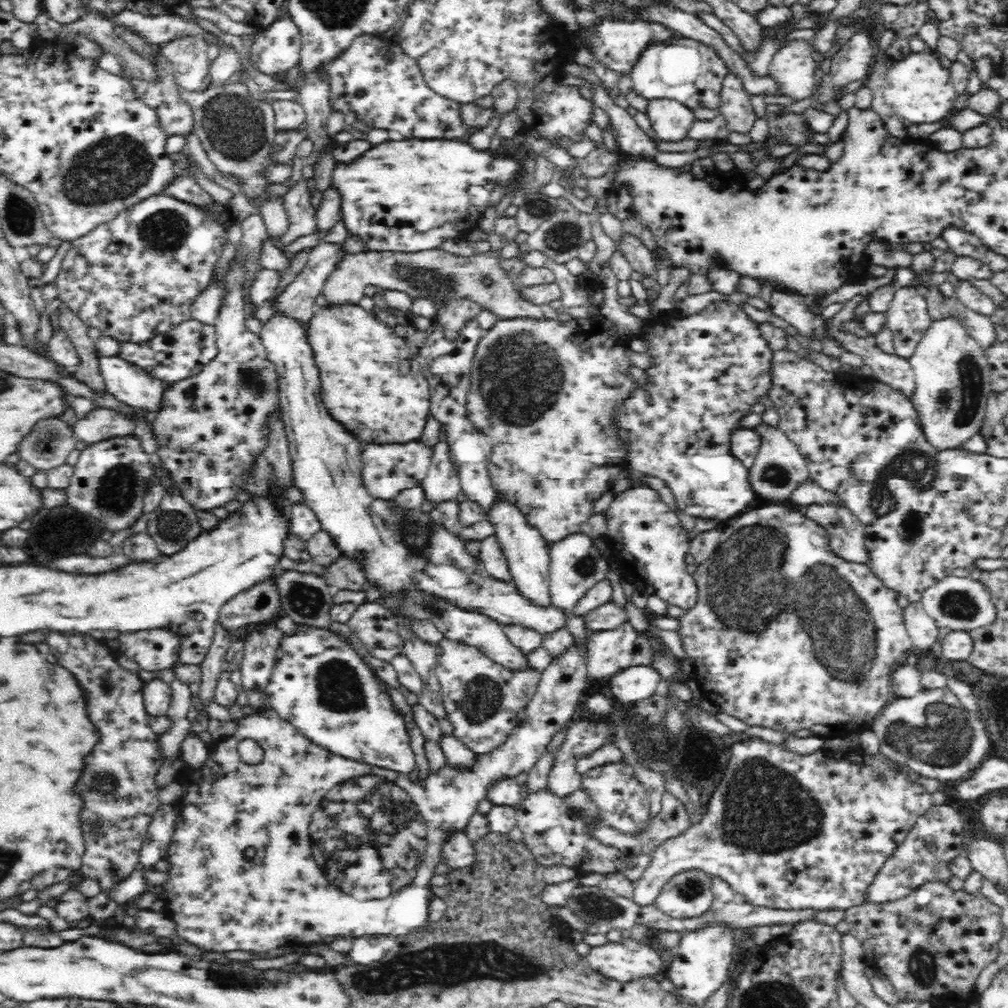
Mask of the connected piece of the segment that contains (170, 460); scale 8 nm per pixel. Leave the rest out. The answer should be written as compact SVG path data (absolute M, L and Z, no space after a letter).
M235 267L231 275L232 292L226 297L213 324L217 332L217 353L196 374L170 383L162 391L151 422L158 447L156 458L170 470L173 480L181 487L180 495L202 515L236 500L238 492L246 488L248 478L255 474L256 460L270 445L270 420L281 412L280 375L276 363L268 358L259 333L247 325L249 316L246 315L244 293L236 288L242 279L243 272Z

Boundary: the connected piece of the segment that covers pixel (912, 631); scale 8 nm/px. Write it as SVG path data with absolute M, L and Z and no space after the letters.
M919 601L906 604L903 608L902 616L904 626L911 636L914 651L930 650L930 646L934 644L938 637L938 628L934 620L925 613L922 604Z

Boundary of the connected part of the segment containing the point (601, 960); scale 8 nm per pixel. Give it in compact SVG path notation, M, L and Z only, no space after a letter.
M624 938L605 946L594 947L589 964L603 976L620 982L640 981L663 970L664 960L646 939Z

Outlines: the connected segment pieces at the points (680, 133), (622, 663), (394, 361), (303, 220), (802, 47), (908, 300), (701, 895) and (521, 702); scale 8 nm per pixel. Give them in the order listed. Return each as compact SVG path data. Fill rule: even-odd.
M670 99L650 101L647 115L658 138L665 141L686 140L690 128L697 121L692 108Z
M629 622L615 629L594 630L588 642L587 652L587 680L611 680L623 668L648 665L651 659L650 640L644 633L639 633Z
M358 304L352 306L328 306L318 308L308 322L308 342L314 348L316 364L322 376L322 396L336 420L346 424L360 440L366 444L404 445L412 441L420 441L430 410L430 388L426 375L414 362L413 354L404 337L398 336L387 323L374 318L374 312L362 309Z
M304 165L300 180L291 186L284 196L288 207L288 217L291 218L291 229L284 236L284 243L290 244L300 236L310 236L318 230L316 209L310 203L312 199L310 198L310 186L308 186L313 176L313 165Z
M794 38L774 54L768 74L776 77L784 96L795 100L813 97L816 69L814 52L813 44L806 38Z
M900 287L896 290L894 298L888 304L884 312L888 330L892 331L894 349L900 358L909 359L912 356L916 343L920 340L921 334L926 330L932 318L928 315L926 299L922 298L918 291L910 287Z
M700 868L683 870L669 878L654 904L670 916L698 916L717 904L712 884L713 874Z
M442 637L435 642L436 680L445 718L452 724L452 735L474 753L494 750L506 742L518 720L518 711L532 698L539 672L516 673L500 666L476 646Z

